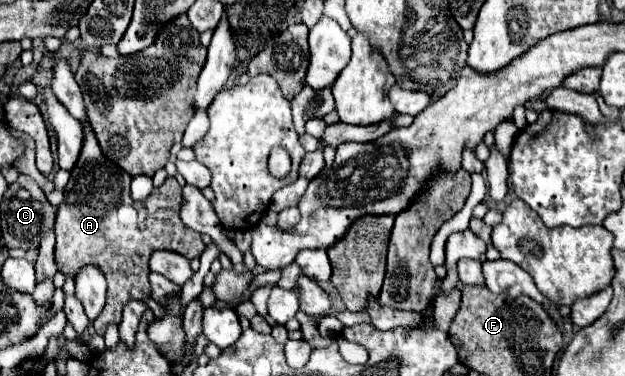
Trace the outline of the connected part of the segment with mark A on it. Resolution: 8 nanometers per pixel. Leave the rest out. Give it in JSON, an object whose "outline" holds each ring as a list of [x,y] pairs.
{"outline":[[[88,120],[82,122],[82,128],[82,152],[70,172],[66,198],[56,210],[54,252],[58,270],[64,274],[76,274],[86,264],[94,264],[104,272],[108,280],[106,306],[94,320],[96,334],[104,334],[110,322],[120,322],[124,302],[148,296],[148,258],[154,250],[172,250],[186,258],[198,258],[206,244],[198,232],[180,220],[182,190],[176,178],[166,178],[144,202],[134,202],[130,196],[130,176],[102,154]]]}

